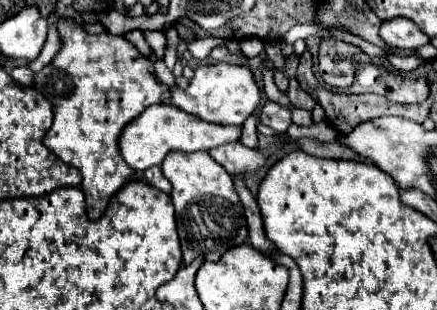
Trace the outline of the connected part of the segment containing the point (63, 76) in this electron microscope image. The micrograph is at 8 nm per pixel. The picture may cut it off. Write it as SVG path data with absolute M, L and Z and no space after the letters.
M59 21L57 29L63 37L63 47L51 65L35 75L35 89L49 97L55 109L53 125L43 145L63 163L81 171L87 215L97 221L121 185L141 179L137 171L127 167L119 153L117 141L121 129L149 105L165 103L171 97L171 89L155 77L153 61L143 57L125 37L111 33L89 35L85 27L75 21Z

